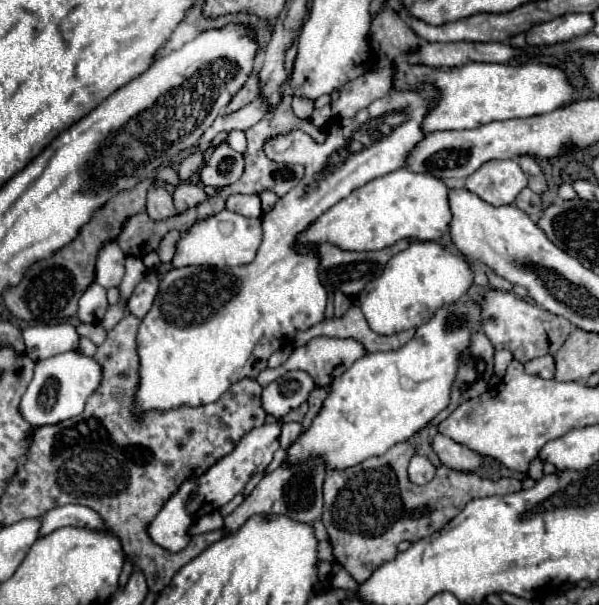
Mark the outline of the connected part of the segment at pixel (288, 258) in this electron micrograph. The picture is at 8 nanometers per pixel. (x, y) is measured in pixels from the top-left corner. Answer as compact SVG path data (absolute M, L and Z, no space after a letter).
M424 87L418 91L390 91L386 97L374 101L368 109L358 111L352 119L334 119L328 129L324 145L314 143L306 133L292 131L288 135L272 137L266 141L266 155L274 161L300 163L306 167L304 179L284 199L278 199L272 211L264 213L262 227L264 237L258 247L256 259L242 267L182 267L170 269L162 281L152 309L140 323L136 341L140 357L140 385L136 389L134 415L140 419L140 411L164 411L178 407L196 407L216 401L232 383L244 377L258 377L268 363L268 357L280 347L288 345L296 331L306 331L324 319L326 289L318 279L316 251L298 255L292 245L296 235L312 225L324 211L348 197L354 189L368 181L392 173L406 165L408 153L424 137L422 119L436 103L434 89Z

